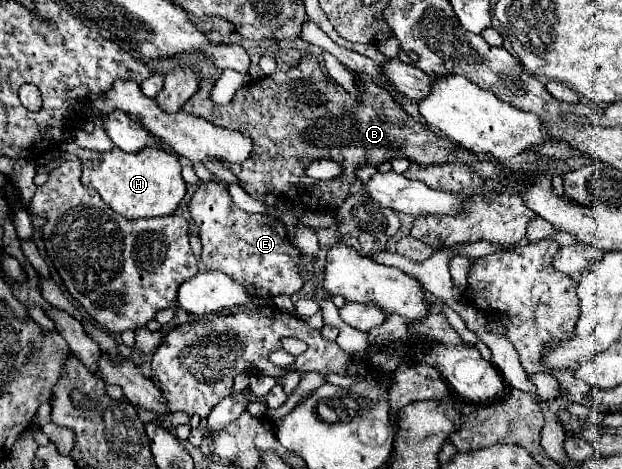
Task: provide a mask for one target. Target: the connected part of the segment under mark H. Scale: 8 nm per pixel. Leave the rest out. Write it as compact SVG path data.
M65 140L59 148L65 148L79 156L79 160L83 162L83 186L97 190L103 202L127 220L173 214L185 196L185 182L181 178L179 158L163 148L143 148L135 154L127 154L119 148L99 152L83 150L73 140Z

